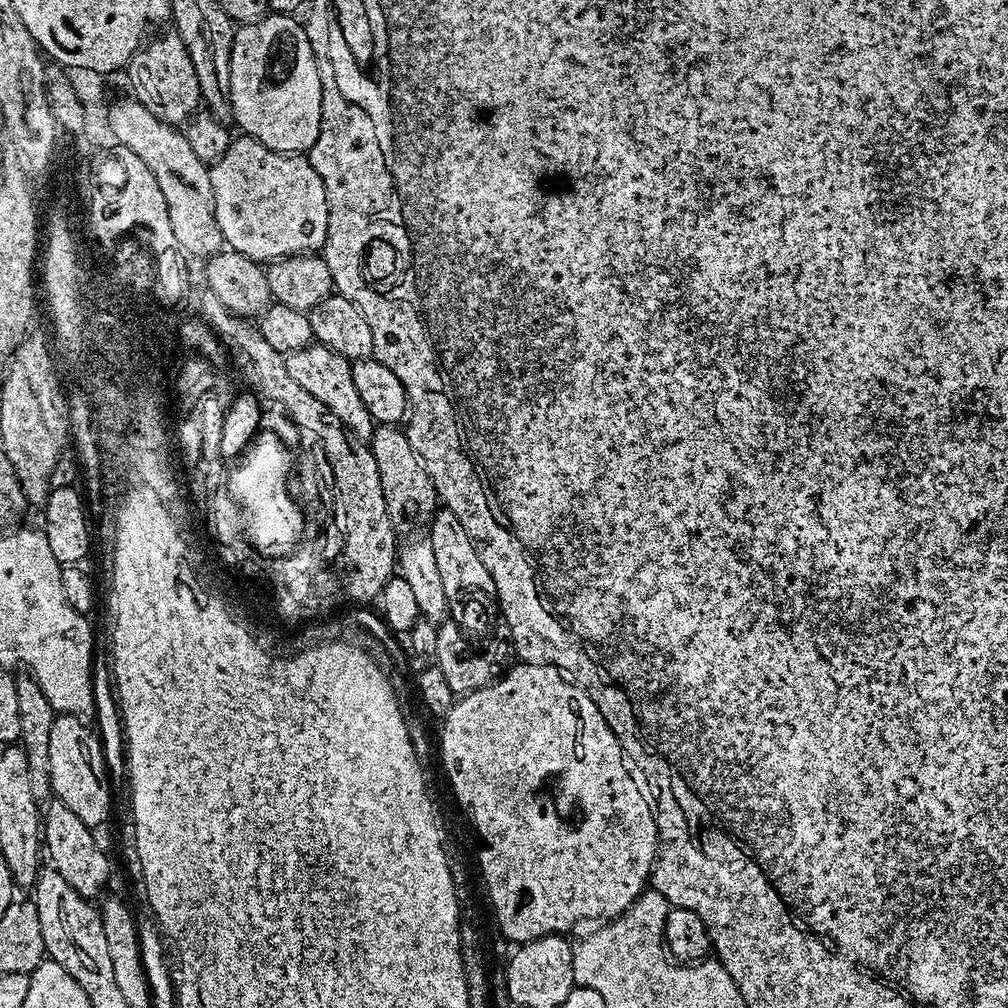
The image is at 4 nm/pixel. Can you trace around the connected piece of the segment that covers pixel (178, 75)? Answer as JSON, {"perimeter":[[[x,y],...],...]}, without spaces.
{"perimeter":[[[169,30],[161,38],[160,44],[152,44],[146,48],[137,51],[126,65],[128,80],[136,87],[135,95],[167,124],[180,126],[191,121],[194,113],[201,107],[202,97],[194,66],[179,33]]]}

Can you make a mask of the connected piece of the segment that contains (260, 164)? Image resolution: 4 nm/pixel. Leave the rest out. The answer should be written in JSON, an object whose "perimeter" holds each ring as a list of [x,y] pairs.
{"perimeter":[[[243,134],[237,135],[229,143],[228,149],[221,152],[218,159],[211,165],[208,177],[212,183],[212,201],[214,202],[214,214],[218,222],[218,230],[224,236],[225,245],[231,251],[241,252],[246,258],[257,262],[277,262],[284,257],[298,257],[305,254],[316,254],[321,251],[328,237],[328,203],[326,202],[326,190],[322,186],[322,178],[314,170],[314,166],[300,154],[289,154],[287,152],[275,152],[267,148],[265,144],[260,144],[251,136]]]}

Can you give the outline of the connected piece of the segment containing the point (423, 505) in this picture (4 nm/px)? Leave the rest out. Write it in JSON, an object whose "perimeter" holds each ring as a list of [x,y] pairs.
{"perimeter":[[[377,423],[372,429],[370,447],[374,462],[378,462],[378,478],[382,482],[382,494],[386,498],[389,516],[409,516],[412,520],[431,521],[438,508],[436,483],[428,477],[418,454],[414,454],[407,431],[395,424]]]}

